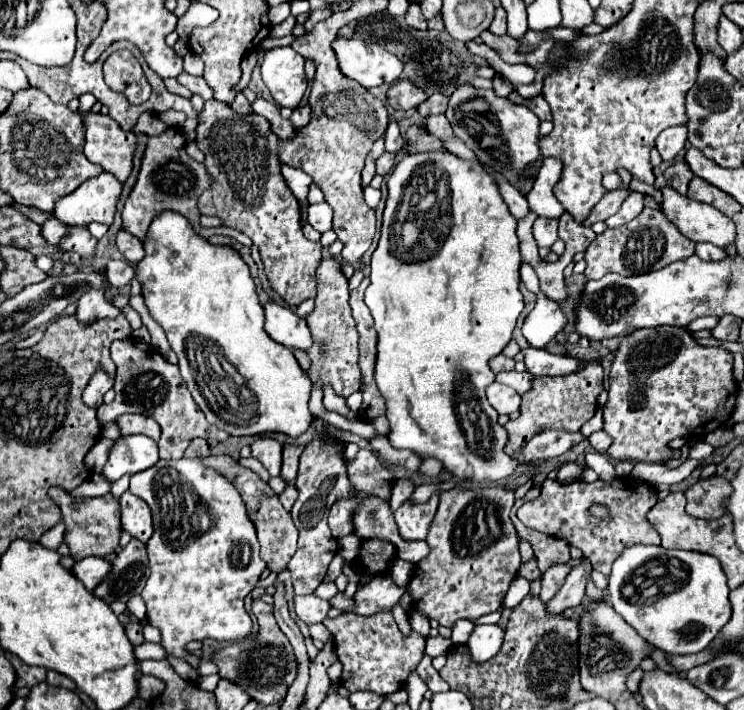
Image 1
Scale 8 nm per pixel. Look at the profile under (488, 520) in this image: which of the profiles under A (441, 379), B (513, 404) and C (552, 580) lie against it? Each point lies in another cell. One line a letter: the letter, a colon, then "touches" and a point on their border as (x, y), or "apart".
A: touches (487, 483)
B: apart
C: apart

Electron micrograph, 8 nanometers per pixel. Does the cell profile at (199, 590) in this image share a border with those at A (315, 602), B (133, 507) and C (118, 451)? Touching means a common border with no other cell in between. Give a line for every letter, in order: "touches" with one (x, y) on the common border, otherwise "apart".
A: apart
B: touches (150, 511)
C: touches (145, 469)

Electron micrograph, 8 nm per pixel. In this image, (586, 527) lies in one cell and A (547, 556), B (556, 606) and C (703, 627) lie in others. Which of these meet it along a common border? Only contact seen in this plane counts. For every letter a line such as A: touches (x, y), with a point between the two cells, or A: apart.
A: touches (535, 529)
B: touches (589, 561)
C: touches (626, 548)

